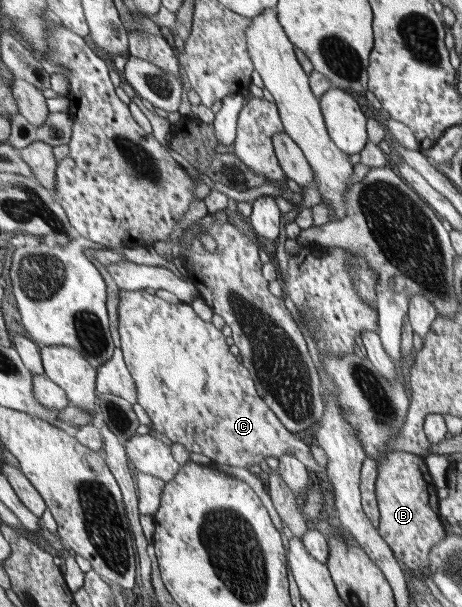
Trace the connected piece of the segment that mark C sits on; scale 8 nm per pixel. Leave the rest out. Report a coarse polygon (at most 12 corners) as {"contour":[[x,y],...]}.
{"contour":[[118,289],[156,432],[211,464],[327,469],[190,304]]}

